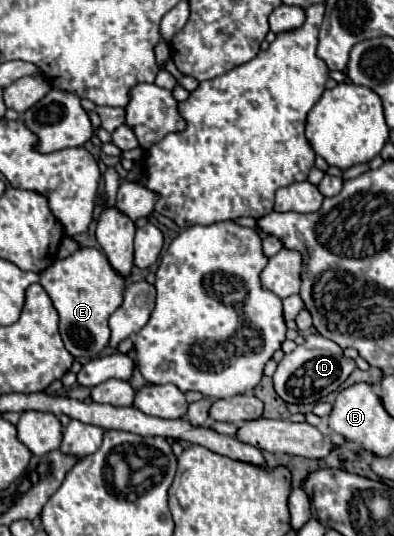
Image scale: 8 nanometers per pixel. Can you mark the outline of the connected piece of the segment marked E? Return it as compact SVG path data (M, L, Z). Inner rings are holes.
M95 247L77 249L67 259L59 259L41 273L41 285L59 313L59 333L67 351L79 359L95 359L109 345L109 315L123 303L125 277L119 275L105 253Z

